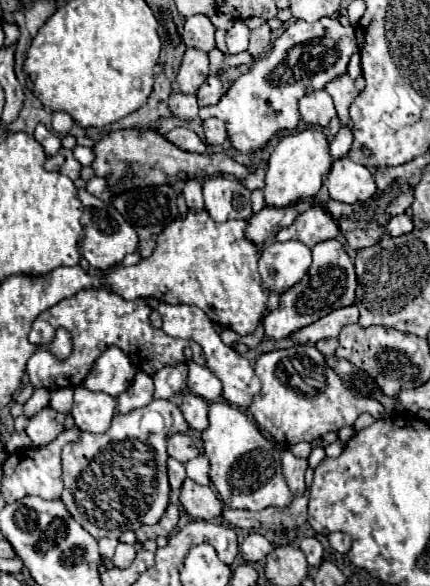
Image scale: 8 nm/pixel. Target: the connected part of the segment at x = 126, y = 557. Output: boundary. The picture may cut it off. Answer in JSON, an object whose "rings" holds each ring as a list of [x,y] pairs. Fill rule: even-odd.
{"rings":[[[119,543],[111,561],[113,561],[113,565],[115,565],[117,569],[127,569],[127,567],[133,563],[133,545]]]}

